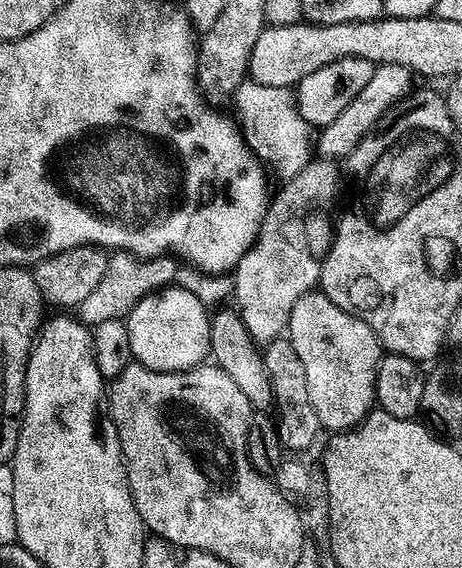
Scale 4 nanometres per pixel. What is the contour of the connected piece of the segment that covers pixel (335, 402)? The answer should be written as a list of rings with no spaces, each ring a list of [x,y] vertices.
[[[303,292],[292,306],[291,318],[285,330],[293,348],[297,348],[297,356],[301,356],[301,364],[305,364],[305,384],[309,384],[309,400],[313,404],[313,412],[317,412],[317,420],[324,431],[349,430],[366,414],[371,413],[376,405],[375,377],[379,367],[381,347],[369,324],[337,308],[337,304],[330,302],[322,292]]]

